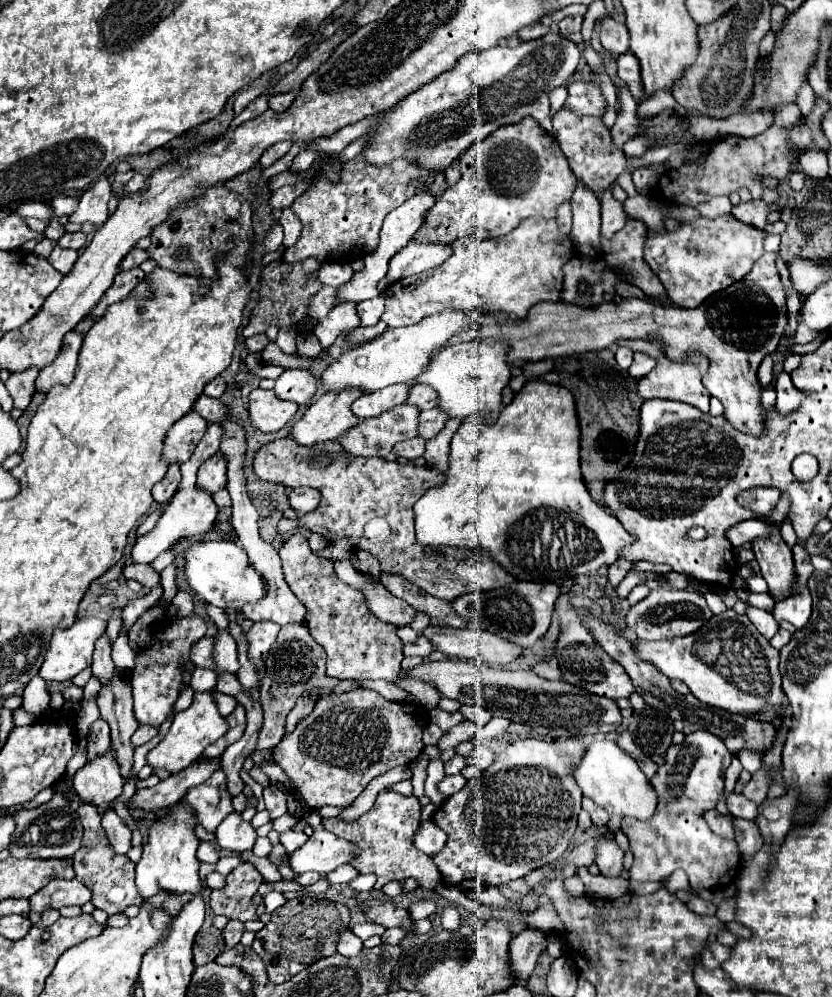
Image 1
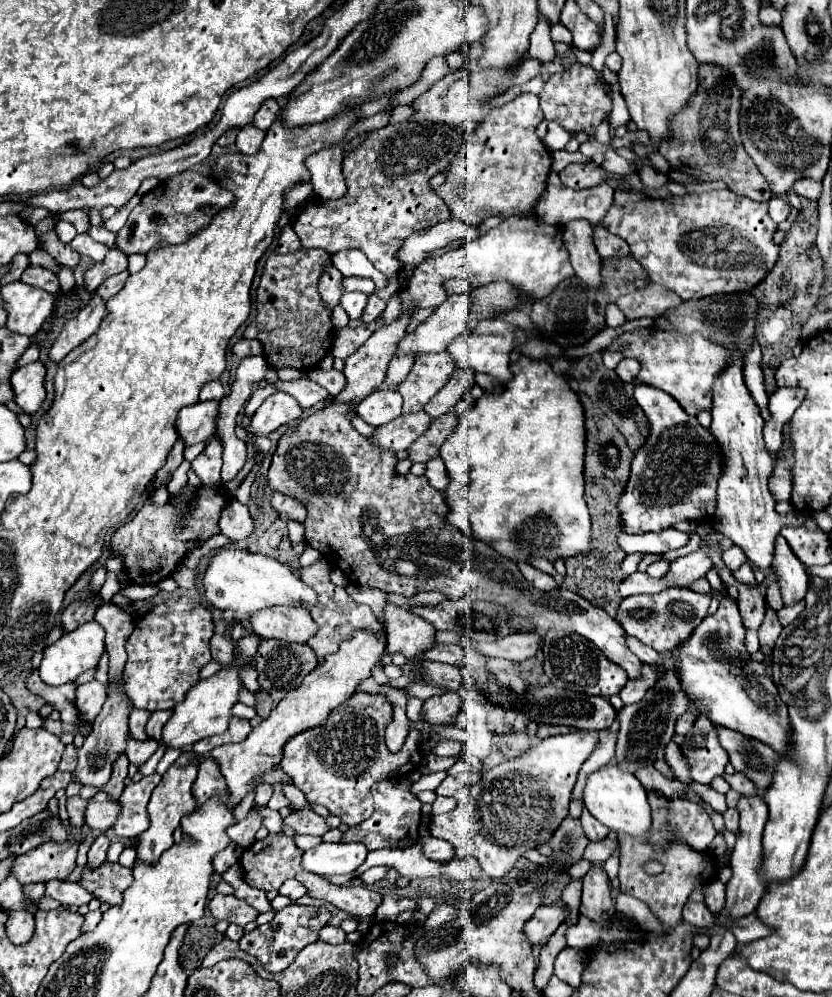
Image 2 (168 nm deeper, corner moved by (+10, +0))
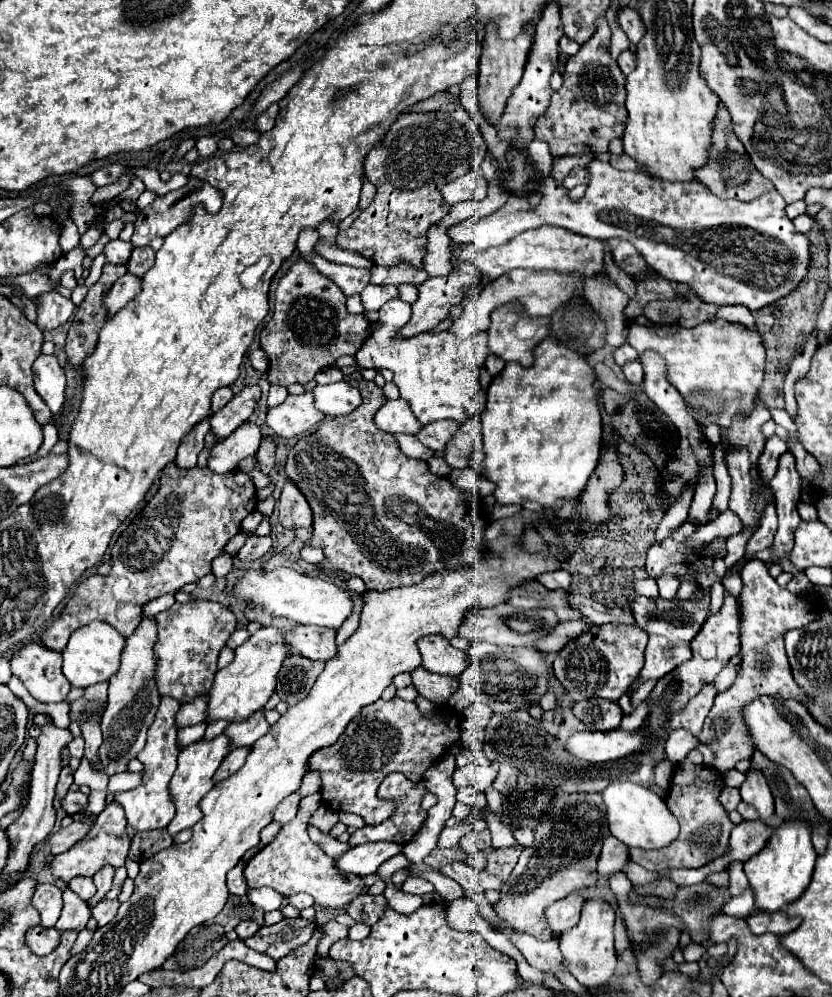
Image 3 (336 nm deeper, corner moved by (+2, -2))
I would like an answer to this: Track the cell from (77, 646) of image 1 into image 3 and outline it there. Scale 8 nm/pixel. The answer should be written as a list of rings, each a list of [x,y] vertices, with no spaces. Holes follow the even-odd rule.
[[[93,622],[85,628],[79,628],[71,638],[67,648],[63,650],[63,674],[71,682],[71,686],[87,688],[97,682],[107,682],[119,670],[119,656],[125,648],[125,636],[121,636],[115,628],[105,622]]]

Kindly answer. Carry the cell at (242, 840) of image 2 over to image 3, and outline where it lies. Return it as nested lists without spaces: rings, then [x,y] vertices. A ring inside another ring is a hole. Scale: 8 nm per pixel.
[[[299,794],[287,796],[287,798],[277,806],[277,812],[275,812],[273,820],[275,820],[275,822],[281,822],[281,824],[291,822],[291,820],[295,818],[295,814],[297,814],[297,806],[299,806],[301,798],[303,798],[303,796],[299,796]]]

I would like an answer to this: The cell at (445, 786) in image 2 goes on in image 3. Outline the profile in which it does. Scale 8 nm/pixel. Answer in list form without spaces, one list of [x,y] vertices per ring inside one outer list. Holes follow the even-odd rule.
[[[470,763],[457,768],[452,775],[457,790],[457,800],[467,804],[473,812],[483,810],[487,806],[485,791],[492,786],[496,775],[497,771],[493,766]]]

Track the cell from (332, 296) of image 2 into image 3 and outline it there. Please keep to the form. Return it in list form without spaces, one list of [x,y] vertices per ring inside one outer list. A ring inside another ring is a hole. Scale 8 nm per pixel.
[[[313,252],[313,264],[327,276],[331,278],[345,296],[351,294],[361,294],[361,290],[369,284],[371,272],[365,268],[355,268],[355,266],[341,266],[341,264],[331,264],[327,260],[323,260],[321,256],[317,256]]]

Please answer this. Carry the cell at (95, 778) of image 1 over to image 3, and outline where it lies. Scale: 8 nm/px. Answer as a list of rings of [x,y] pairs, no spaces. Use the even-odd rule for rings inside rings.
[[[143,616],[137,630],[127,638],[125,650],[121,654],[121,668],[113,680],[109,680],[109,706],[103,714],[103,746],[101,746],[101,764],[105,764],[105,774],[113,776],[127,768],[127,762],[141,752],[147,740],[147,728],[155,720],[161,694],[155,682],[157,654],[153,646],[157,644],[157,622],[155,618]]]

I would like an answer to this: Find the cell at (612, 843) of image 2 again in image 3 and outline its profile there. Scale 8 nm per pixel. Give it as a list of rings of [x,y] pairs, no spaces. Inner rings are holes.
[[[689,758],[681,760],[675,766],[675,774],[667,796],[667,808],[681,824],[679,836],[669,848],[663,850],[647,852],[641,848],[633,848],[631,860],[651,872],[661,872],[669,868],[701,868],[713,862],[715,858],[725,856],[729,848],[729,834],[735,824],[729,820],[725,808],[719,802],[721,790],[723,790],[723,776],[715,768],[709,768],[707,764],[693,764]]]

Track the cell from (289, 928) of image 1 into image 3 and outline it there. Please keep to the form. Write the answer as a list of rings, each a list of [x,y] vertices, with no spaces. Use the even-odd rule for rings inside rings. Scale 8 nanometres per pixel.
[[[283,918],[273,926],[261,926],[255,936],[247,938],[245,944],[261,954],[275,960],[293,952],[293,948],[305,944],[313,934],[315,924],[305,918]]]

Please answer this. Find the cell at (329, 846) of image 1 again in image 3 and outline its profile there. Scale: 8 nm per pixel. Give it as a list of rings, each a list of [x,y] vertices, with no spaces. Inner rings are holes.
[[[369,842],[369,844],[361,844],[351,848],[349,852],[345,852],[339,860],[337,860],[337,868],[341,872],[349,872],[349,874],[357,874],[357,876],[369,876],[375,874],[377,868],[389,860],[391,856],[399,854],[403,850],[401,844],[395,842]]]

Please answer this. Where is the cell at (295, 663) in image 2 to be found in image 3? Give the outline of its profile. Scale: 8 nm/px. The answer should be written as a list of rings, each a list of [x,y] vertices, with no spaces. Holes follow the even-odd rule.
[[[289,656],[289,660],[285,660],[283,668],[281,668],[281,676],[279,676],[279,686],[277,686],[277,694],[281,700],[285,700],[289,706],[297,704],[299,700],[303,700],[311,686],[315,684],[317,676],[321,674],[321,670],[325,668],[325,664],[303,658],[303,656]]]

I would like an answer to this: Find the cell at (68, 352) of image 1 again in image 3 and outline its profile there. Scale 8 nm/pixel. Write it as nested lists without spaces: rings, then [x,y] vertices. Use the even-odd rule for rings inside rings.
[[[127,272],[125,276],[121,276],[121,278],[113,284],[111,292],[105,296],[105,304],[107,304],[107,308],[109,308],[109,316],[117,314],[119,308],[123,308],[123,306],[125,306],[129,300],[133,300],[133,296],[137,296],[139,292],[141,292],[141,278],[139,278],[139,276],[131,274],[131,272]]]

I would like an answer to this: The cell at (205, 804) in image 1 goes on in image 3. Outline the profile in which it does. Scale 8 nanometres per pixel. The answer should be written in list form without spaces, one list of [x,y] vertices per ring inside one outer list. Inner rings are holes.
[[[235,748],[235,750],[223,760],[221,770],[217,772],[215,780],[217,780],[217,782],[219,782],[219,780],[225,780],[225,778],[231,776],[233,772],[237,772],[237,770],[245,764],[245,758],[247,758],[249,752],[251,752],[251,748]]]

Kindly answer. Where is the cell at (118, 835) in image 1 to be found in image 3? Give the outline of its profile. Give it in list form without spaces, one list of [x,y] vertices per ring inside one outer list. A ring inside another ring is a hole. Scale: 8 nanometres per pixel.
[[[101,868],[101,872],[97,872],[97,876],[93,876],[93,882],[97,886],[97,894],[87,902],[89,908],[93,908],[97,902],[101,902],[105,898],[105,894],[111,890],[113,872],[115,872],[115,868]]]

